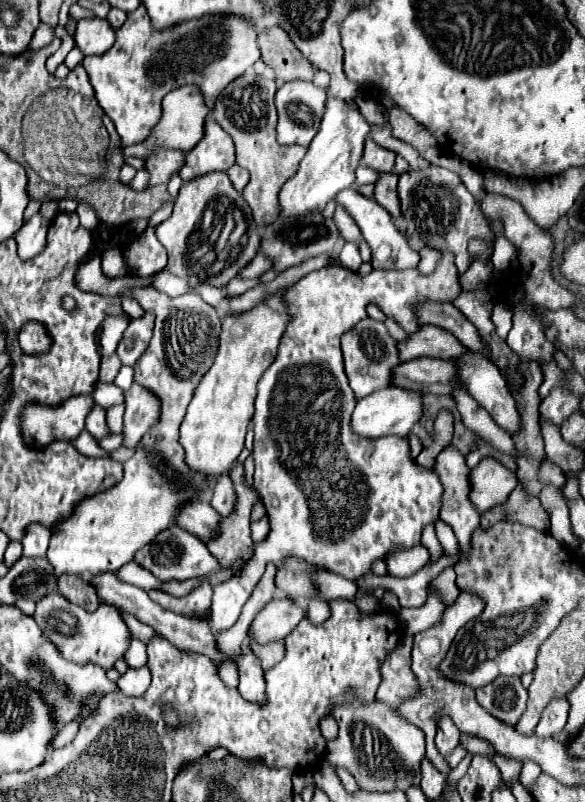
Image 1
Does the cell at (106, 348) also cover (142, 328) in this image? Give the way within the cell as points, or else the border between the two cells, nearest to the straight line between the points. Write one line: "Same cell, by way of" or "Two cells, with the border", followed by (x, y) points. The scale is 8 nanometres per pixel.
Two cells, with the border (116, 353), (118, 344), (120, 343), (120, 340), (122, 339), (122, 336), (124, 335), (126, 328), (128, 328), (131, 320)

